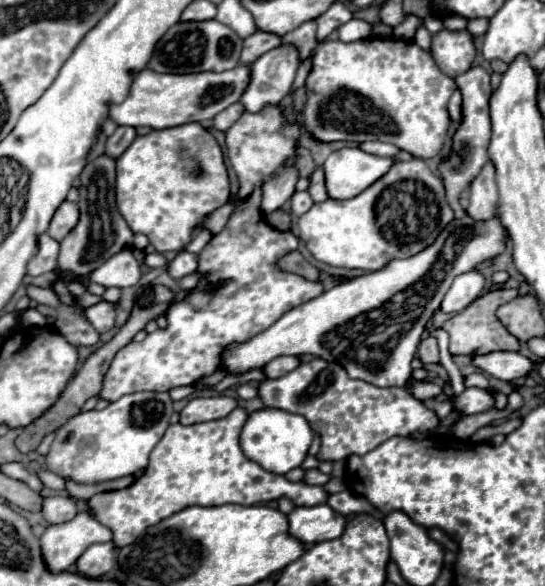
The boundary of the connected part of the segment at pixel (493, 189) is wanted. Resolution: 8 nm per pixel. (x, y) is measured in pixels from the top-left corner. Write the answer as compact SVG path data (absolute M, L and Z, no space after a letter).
M487 162L479 176L471 182L471 196L467 214L473 220L491 220L497 216L497 186L495 186L495 168Z

